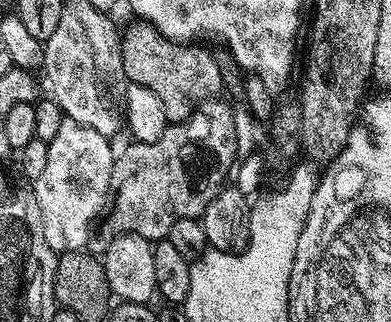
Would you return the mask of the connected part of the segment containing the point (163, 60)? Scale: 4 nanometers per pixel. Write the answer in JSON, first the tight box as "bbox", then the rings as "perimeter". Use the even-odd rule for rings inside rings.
{"bbox":[121,21,223,121],"perimeter":[[[134,21],[130,28],[121,32],[122,56],[124,69],[121,74],[128,77],[130,83],[144,85],[144,89],[152,89],[156,97],[160,97],[160,105],[164,105],[167,120],[181,121],[188,119],[192,112],[207,99],[215,98],[223,90],[222,71],[218,68],[218,60],[209,55],[194,41],[179,41],[163,35],[150,23]]]}

